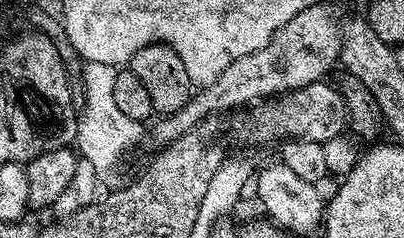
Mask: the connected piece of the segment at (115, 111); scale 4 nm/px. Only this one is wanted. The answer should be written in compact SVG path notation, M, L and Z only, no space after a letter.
M89 65L84 68L85 71L85 111L80 116L77 124L77 138L75 140L76 150L79 152L81 159L91 161L95 165L98 176L105 177L108 171L113 171L121 163L121 158L136 145L141 139L142 124L123 115L122 110L118 108L114 100L115 79L118 72L116 67L98 67Z

